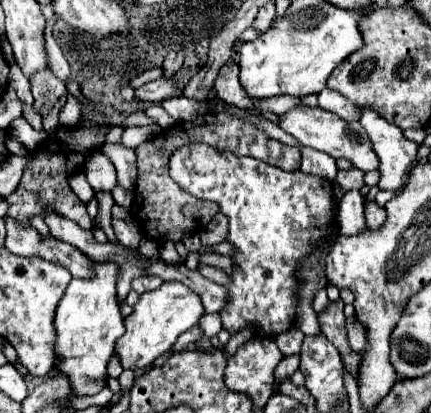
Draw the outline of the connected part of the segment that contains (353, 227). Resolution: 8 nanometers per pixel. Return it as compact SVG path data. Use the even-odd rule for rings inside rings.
M348 191L338 205L338 225L342 235L358 235L366 231L364 219L364 197L360 191Z

